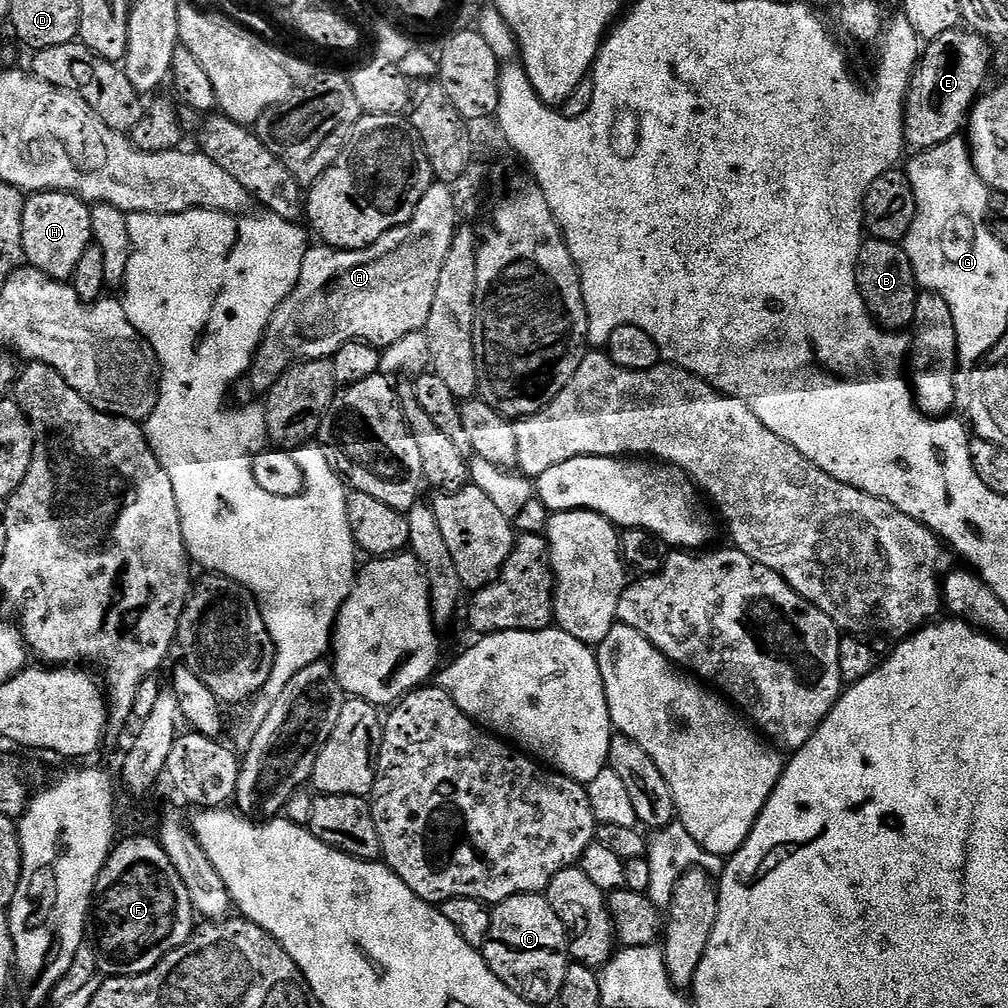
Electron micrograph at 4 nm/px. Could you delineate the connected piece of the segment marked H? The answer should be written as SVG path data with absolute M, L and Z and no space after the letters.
M33 192L24 201L22 246L24 259L51 280L71 281L82 254L93 247L92 210L69 192Z

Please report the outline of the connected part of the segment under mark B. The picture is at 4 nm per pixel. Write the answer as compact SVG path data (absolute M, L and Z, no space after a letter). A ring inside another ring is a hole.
M865 239L860 245L856 263L856 281L869 314L881 328L908 330L915 325L918 285L910 258L900 244Z

